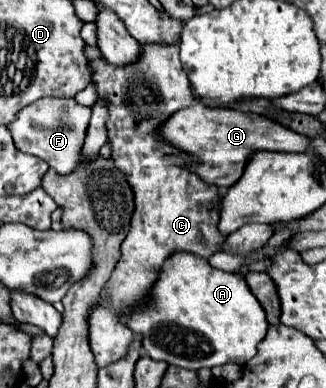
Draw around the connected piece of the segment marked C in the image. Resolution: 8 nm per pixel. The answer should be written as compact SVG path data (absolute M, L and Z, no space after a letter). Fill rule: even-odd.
M141 44L141 56L137 62L131 62L127 66L111 66L103 54L97 48L87 46L85 48L87 62L93 72L93 84L97 88L97 100L105 100L109 108L107 118L107 136L111 142L111 158L115 162L117 170L125 172L125 178L135 194L135 210L131 216L131 228L127 238L121 244L121 260L107 284L107 306L115 312L127 312L137 308L151 290L159 268L163 262L177 250L187 250L197 256L209 258L211 254L219 252L227 240L227 236L219 234L219 204L221 194L219 188L213 184L205 184L195 172L187 168L187 160L191 160L181 150L173 148L169 142L159 138L159 124L163 124L171 114L175 114L181 108L187 108L195 102L195 96L189 86L189 78L183 72L181 60L179 60L179 46L157 46L157 44ZM167 156L179 156L183 162L169 162Z

